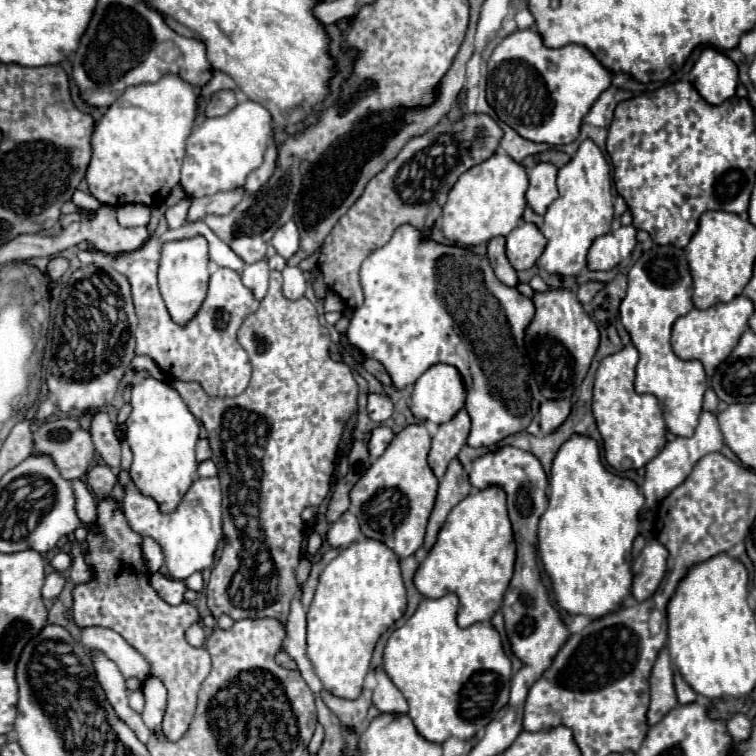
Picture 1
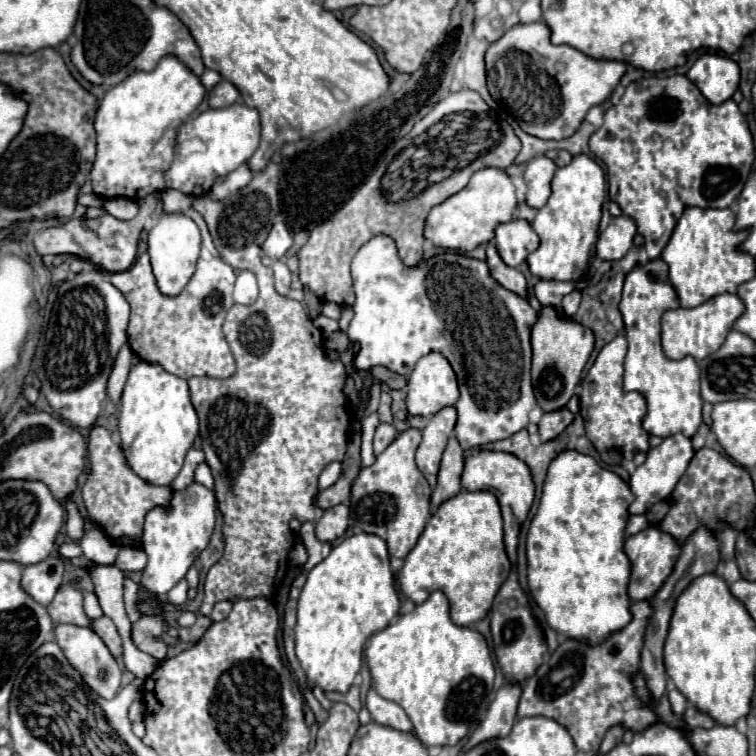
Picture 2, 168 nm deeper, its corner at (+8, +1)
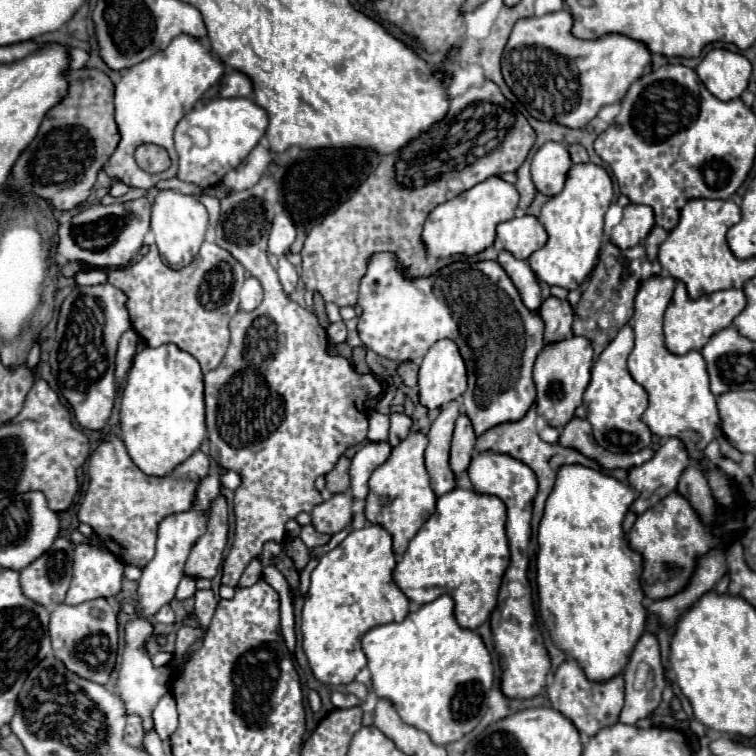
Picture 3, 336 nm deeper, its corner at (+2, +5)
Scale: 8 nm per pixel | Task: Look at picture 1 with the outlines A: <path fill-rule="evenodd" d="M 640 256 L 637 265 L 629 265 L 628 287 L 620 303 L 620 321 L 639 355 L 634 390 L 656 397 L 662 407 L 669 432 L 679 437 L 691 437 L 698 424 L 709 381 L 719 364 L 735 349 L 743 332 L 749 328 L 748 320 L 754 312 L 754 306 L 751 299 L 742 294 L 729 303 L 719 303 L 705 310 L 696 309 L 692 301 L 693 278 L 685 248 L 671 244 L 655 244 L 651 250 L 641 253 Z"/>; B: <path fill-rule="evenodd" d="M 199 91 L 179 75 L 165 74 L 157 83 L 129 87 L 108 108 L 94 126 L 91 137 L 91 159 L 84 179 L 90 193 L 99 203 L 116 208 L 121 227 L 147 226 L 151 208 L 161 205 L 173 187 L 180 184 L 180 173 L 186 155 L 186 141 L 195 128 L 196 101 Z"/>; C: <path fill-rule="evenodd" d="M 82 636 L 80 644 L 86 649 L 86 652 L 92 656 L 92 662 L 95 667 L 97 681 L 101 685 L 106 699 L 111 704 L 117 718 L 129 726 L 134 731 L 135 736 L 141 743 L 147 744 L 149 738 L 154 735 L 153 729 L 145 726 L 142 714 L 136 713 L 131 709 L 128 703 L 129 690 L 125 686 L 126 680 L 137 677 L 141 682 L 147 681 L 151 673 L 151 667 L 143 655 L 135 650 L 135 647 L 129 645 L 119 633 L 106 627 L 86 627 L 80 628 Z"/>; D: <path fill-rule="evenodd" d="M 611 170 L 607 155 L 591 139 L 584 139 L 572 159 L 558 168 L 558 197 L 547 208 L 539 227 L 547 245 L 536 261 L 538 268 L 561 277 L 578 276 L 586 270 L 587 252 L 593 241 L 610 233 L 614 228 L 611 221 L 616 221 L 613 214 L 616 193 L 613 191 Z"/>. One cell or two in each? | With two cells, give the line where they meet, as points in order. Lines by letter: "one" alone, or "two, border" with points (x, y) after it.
A: two, border (694, 308), (672, 325), (669, 342), (672, 350), (681, 358), (697, 360), (709, 380)
B: two, border (116, 208), (123, 204), (134, 202), (146, 204), (150, 208)
C: two, border (90, 654), (100, 651), (116, 666), (125, 680)
D: one

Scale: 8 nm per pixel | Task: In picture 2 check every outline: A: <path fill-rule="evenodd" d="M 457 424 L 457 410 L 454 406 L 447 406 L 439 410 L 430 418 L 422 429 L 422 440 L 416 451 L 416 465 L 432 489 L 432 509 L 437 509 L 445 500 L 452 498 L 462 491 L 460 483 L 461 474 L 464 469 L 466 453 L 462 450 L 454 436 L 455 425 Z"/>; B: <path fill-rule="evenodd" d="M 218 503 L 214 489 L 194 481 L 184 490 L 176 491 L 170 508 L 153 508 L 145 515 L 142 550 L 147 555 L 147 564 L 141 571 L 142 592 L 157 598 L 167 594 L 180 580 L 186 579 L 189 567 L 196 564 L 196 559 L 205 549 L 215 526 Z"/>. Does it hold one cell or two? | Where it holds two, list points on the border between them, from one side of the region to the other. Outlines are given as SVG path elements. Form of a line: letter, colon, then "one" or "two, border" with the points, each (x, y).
A: two, border (453, 435), (448, 439), (442, 451), (433, 489)
B: one

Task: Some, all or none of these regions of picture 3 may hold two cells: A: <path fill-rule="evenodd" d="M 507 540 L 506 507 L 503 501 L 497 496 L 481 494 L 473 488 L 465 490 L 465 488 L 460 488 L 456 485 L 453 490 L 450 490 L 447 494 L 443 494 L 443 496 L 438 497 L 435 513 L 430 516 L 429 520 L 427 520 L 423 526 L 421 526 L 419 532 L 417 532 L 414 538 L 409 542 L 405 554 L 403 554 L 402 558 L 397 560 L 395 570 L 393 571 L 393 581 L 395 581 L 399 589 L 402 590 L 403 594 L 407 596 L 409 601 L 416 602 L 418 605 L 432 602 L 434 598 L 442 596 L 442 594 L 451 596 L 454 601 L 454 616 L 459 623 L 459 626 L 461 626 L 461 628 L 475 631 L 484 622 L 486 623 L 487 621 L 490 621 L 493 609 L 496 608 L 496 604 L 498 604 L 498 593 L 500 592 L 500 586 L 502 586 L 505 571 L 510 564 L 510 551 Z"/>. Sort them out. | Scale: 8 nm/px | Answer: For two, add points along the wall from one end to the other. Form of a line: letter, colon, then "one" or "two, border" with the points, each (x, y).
A: one

